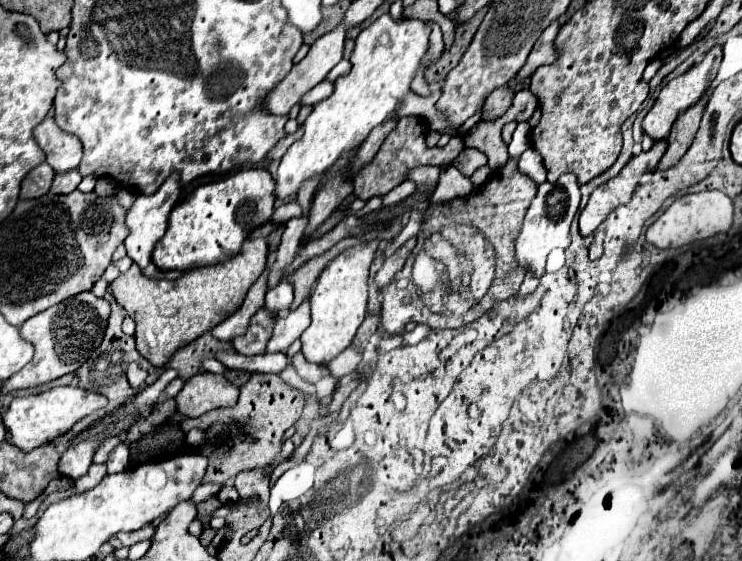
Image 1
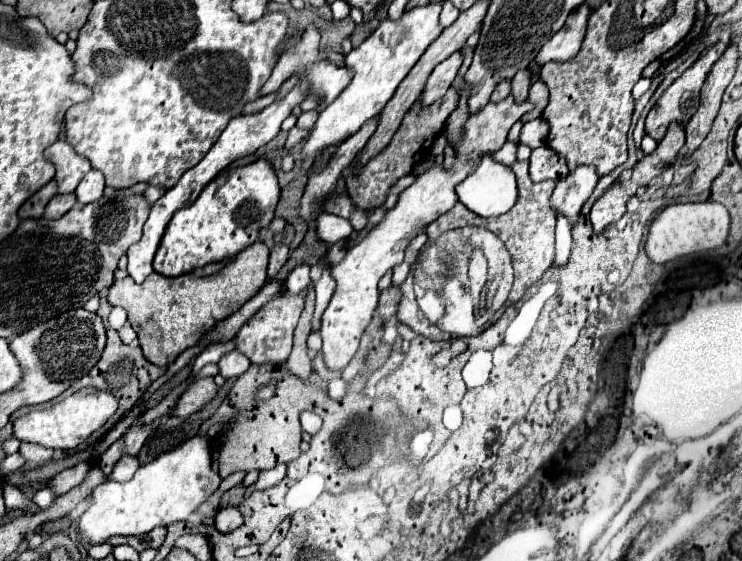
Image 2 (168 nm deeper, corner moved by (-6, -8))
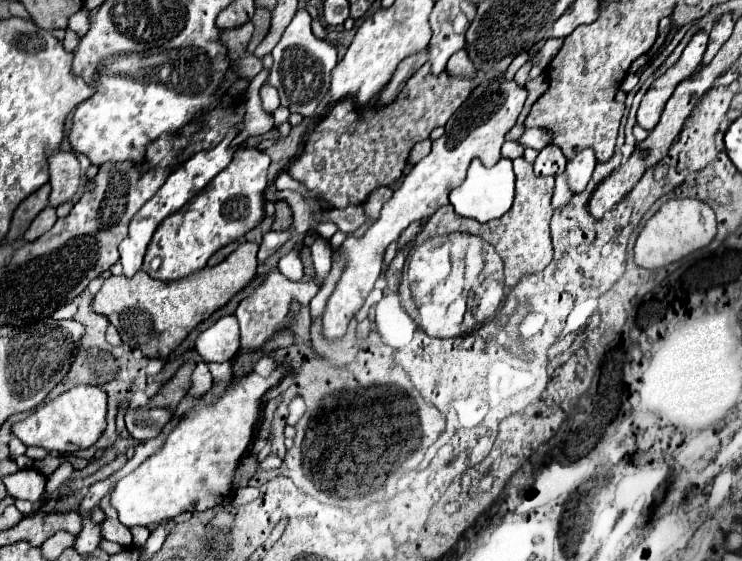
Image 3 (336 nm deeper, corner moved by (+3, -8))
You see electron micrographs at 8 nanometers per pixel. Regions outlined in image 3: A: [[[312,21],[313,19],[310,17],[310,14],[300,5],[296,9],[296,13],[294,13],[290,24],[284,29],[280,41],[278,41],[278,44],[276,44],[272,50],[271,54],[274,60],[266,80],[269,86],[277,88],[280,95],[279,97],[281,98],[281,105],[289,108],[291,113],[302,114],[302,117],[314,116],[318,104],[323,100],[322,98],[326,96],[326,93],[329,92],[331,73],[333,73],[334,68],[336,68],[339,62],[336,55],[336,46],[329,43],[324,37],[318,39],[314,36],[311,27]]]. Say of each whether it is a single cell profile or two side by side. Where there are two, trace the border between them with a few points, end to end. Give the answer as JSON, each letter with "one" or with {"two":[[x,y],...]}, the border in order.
{"A":"one"}

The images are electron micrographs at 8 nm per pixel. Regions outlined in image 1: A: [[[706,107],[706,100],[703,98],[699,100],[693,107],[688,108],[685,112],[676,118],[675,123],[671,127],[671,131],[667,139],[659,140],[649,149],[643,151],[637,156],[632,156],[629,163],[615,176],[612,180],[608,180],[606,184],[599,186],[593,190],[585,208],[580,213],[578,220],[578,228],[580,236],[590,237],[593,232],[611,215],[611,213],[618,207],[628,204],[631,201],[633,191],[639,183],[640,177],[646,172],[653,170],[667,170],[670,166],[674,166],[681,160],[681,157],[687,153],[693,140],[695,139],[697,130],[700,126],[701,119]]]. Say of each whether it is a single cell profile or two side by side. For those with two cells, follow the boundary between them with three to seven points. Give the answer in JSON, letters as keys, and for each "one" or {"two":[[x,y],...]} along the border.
{"A":{"two":[[667,139],[667,147],[656,168]]}}

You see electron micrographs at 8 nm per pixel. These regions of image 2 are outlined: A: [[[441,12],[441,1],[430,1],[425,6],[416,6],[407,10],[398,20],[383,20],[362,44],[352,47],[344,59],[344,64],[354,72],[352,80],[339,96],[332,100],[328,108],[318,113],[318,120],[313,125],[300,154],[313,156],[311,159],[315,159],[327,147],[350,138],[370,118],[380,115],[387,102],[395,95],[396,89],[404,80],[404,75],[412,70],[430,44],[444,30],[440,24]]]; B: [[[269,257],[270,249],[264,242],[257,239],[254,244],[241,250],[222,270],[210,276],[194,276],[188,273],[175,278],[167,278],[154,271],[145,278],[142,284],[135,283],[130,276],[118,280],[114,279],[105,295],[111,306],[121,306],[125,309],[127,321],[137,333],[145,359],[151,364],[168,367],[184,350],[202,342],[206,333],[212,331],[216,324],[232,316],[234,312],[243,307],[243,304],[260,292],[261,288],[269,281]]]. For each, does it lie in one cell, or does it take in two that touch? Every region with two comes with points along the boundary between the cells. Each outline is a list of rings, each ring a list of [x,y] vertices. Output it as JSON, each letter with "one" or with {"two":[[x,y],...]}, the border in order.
{"A":"one","B":"one"}

